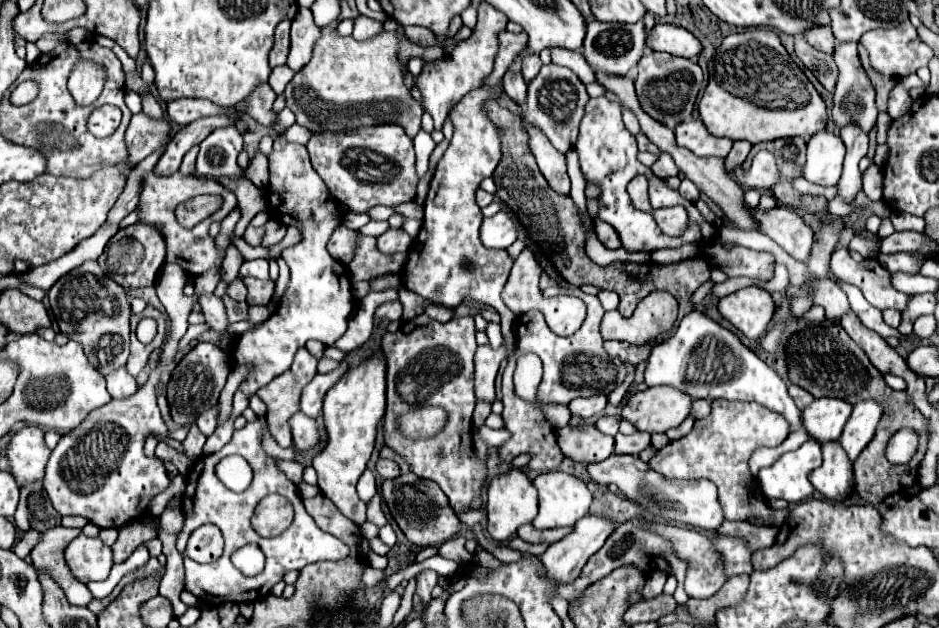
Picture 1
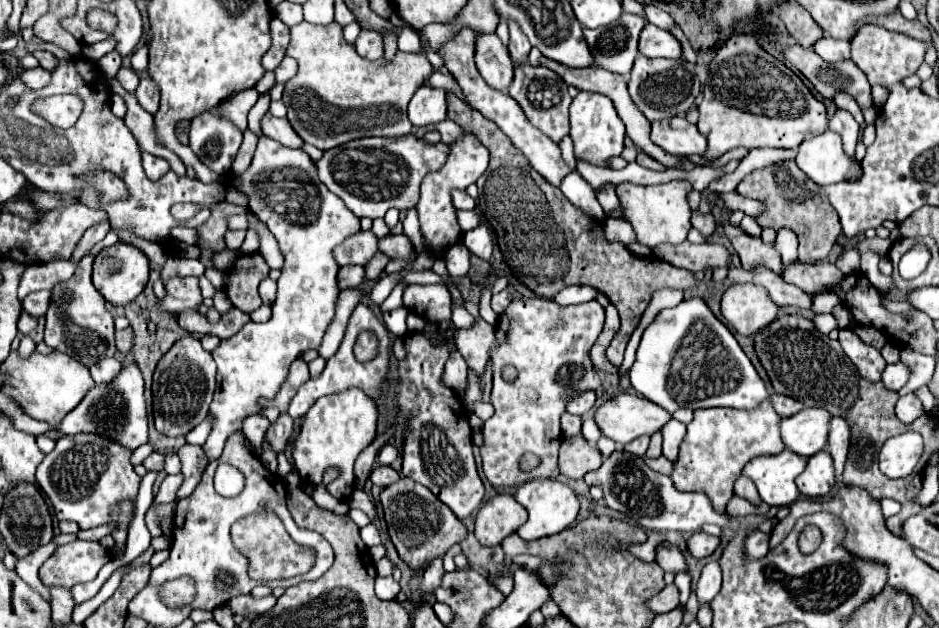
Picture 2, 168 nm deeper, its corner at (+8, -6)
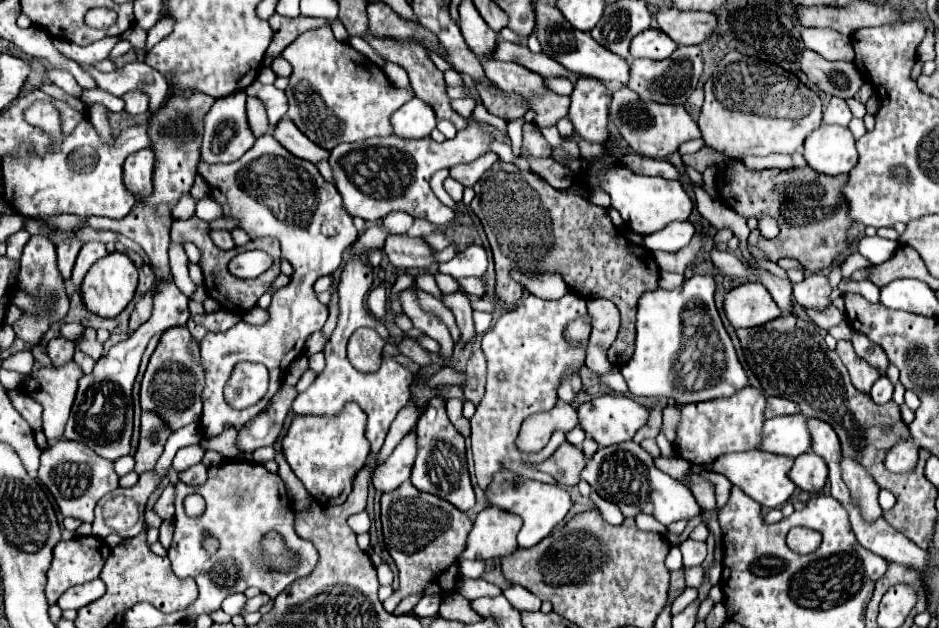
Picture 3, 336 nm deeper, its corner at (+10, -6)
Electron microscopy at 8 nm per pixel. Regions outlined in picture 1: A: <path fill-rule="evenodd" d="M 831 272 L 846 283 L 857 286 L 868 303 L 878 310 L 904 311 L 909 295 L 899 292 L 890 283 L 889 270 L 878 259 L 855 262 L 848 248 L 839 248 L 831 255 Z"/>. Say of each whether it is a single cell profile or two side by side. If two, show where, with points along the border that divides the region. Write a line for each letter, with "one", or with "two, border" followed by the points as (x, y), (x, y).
A: one

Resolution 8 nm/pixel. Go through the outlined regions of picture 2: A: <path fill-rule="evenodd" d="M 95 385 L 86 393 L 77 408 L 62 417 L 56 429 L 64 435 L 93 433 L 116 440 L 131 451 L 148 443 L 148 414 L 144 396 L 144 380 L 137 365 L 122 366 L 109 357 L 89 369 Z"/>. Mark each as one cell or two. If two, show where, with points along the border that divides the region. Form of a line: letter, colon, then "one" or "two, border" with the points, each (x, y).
A: two, border (123, 367), (117, 376), (109, 382), (95, 385)

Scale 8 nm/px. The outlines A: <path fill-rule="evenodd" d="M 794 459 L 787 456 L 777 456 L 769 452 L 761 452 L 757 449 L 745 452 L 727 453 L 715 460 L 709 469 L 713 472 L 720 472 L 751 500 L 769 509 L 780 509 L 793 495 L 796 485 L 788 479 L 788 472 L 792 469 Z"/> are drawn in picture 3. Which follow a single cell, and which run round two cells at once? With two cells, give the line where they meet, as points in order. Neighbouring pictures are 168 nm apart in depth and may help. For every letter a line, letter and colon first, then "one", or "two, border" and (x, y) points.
A: one

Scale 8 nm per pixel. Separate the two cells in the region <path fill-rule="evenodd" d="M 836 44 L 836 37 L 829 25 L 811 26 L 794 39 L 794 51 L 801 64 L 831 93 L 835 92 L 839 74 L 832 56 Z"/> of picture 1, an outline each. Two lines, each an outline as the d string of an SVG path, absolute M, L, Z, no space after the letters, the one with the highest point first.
M829 25L811 26L810 29L804 30L801 36L815 50L830 54L834 53L837 41Z
M801 35L794 39L794 51L801 64L814 74L820 84L828 92L835 92L839 70L832 54L815 50Z

